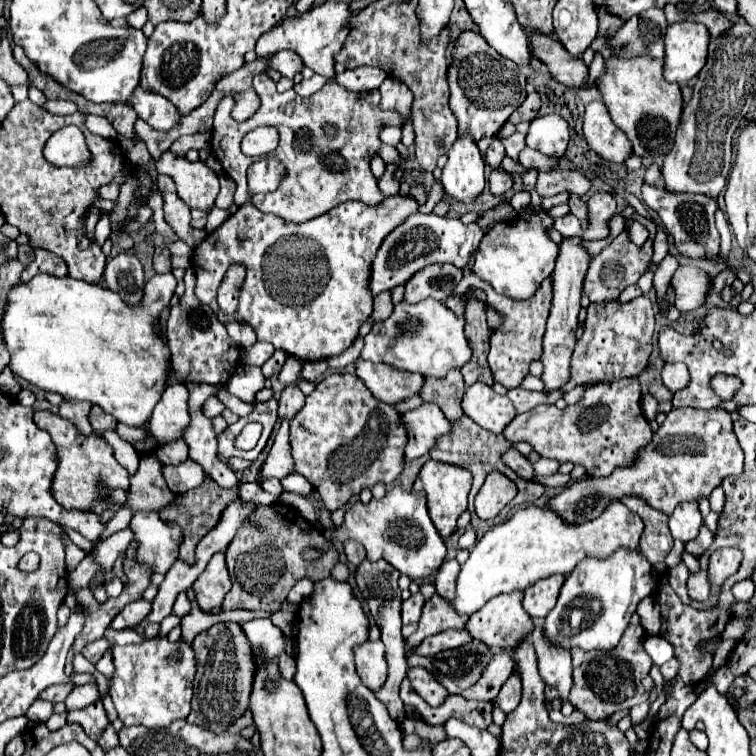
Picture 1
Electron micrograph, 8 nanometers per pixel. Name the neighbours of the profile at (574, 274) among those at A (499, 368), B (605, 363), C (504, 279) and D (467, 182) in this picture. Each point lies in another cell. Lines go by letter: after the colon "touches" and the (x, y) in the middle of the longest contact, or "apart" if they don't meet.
A: touches (547, 318)
B: touches (570, 366)
C: touches (555, 261)
D: apart

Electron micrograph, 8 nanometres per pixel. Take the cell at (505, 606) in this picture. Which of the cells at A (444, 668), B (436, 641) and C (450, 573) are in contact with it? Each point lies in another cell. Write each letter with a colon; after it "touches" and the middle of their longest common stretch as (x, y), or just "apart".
A: touches (483, 643)
B: touches (468, 633)
C: apart

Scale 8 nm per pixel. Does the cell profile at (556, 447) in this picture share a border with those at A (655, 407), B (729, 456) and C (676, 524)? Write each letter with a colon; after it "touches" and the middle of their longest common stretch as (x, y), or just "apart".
A: touches (641, 408)
B: touches (623, 467)
C: apart

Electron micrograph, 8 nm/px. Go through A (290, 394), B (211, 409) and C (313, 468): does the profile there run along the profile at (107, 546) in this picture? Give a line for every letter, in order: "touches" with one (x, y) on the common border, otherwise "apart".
A: apart
B: apart
C: apart

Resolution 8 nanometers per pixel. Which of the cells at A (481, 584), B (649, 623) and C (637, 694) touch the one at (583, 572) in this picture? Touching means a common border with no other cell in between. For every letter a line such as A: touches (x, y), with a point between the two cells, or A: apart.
A: touches (600, 557)
B: touches (641, 600)
C: touches (600, 649)

